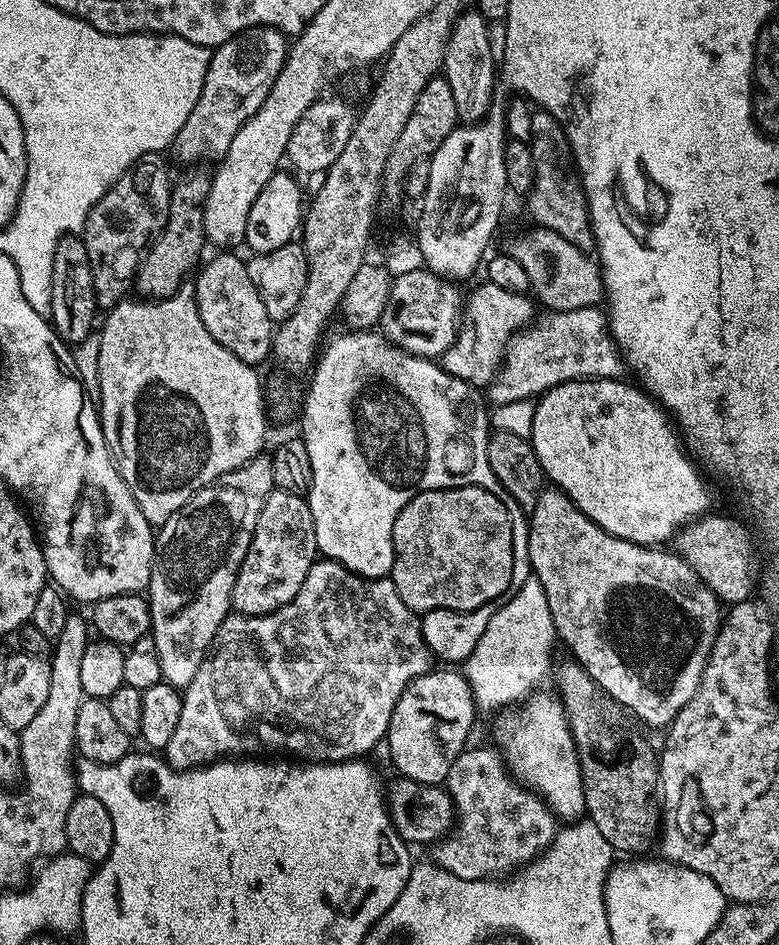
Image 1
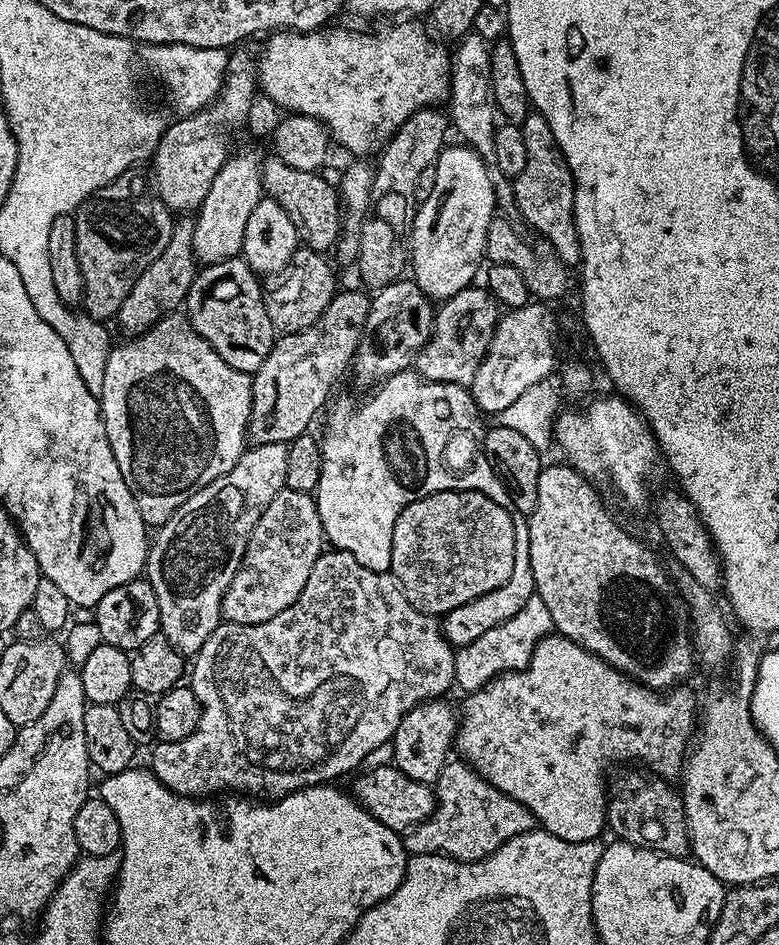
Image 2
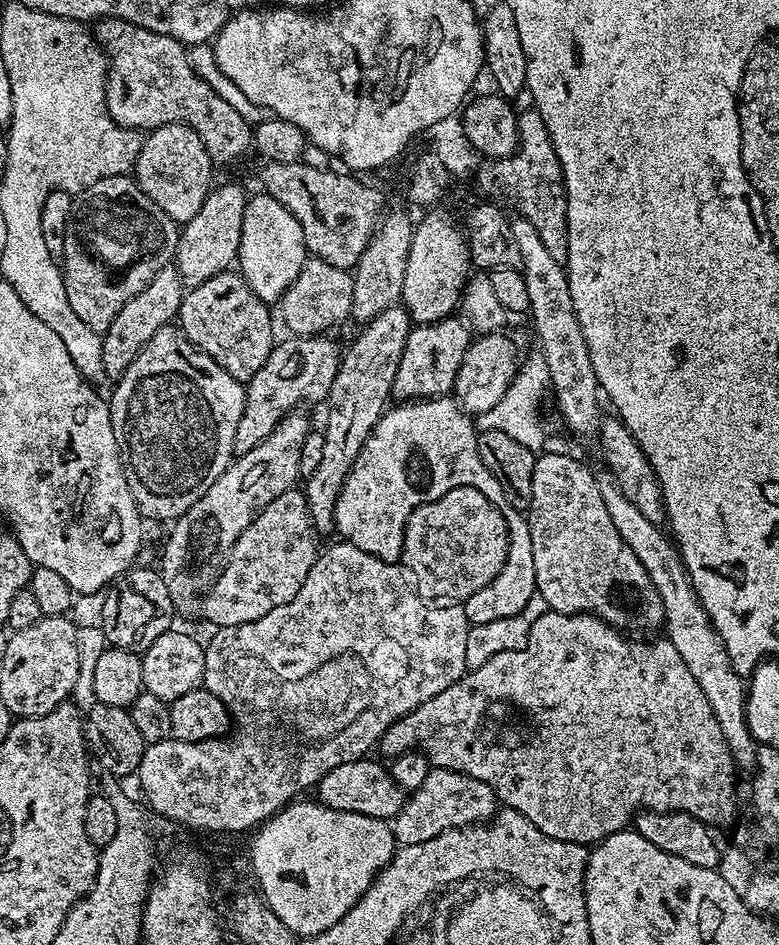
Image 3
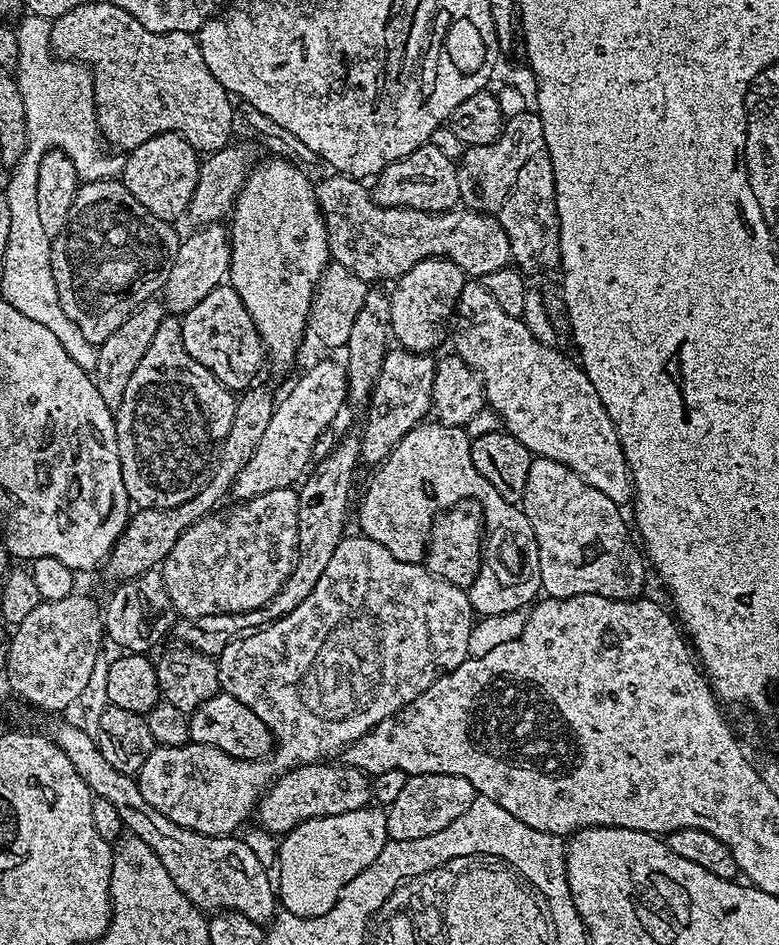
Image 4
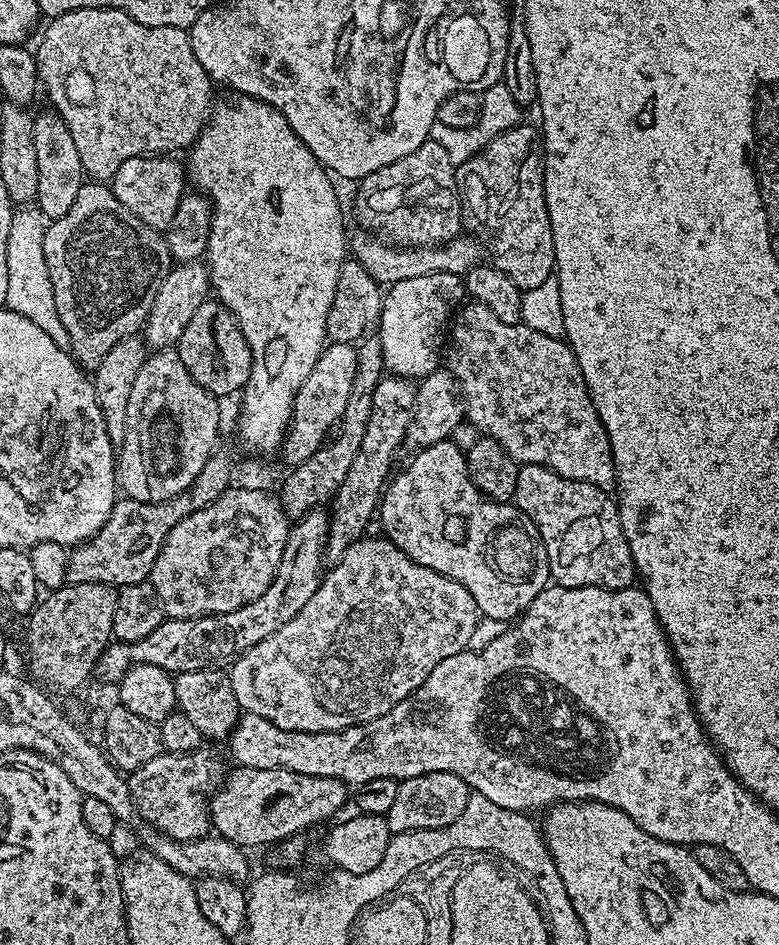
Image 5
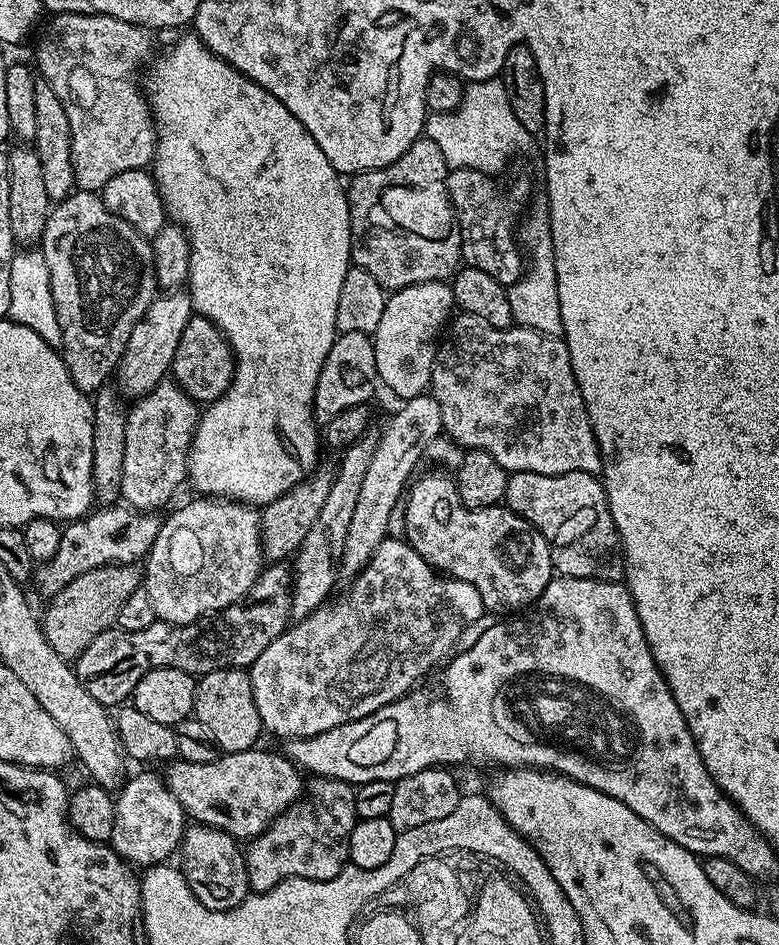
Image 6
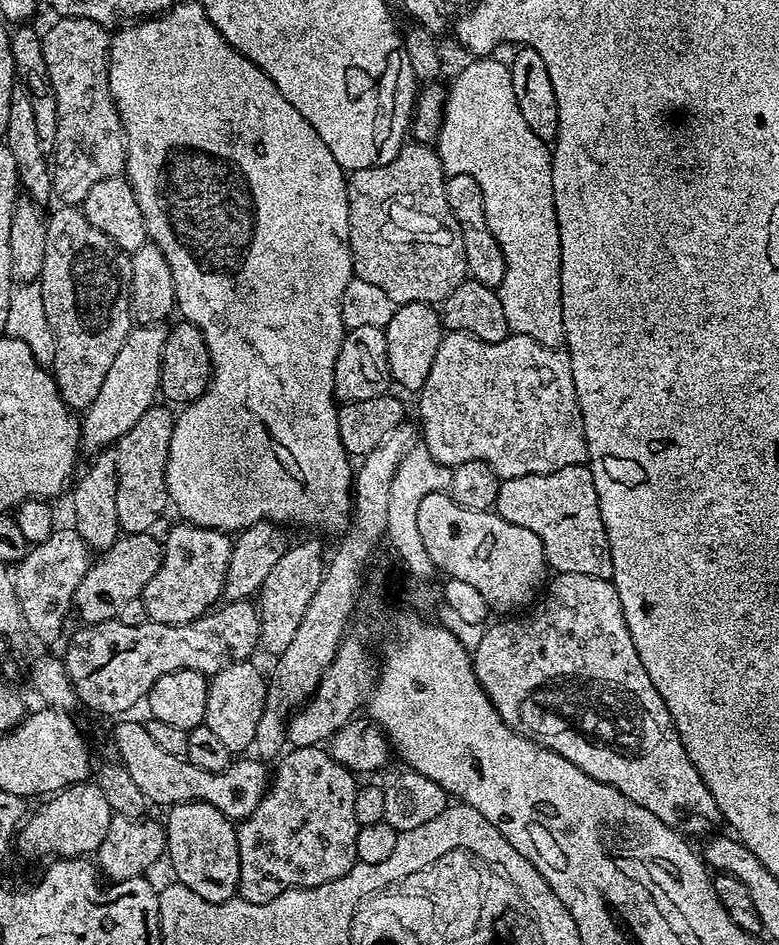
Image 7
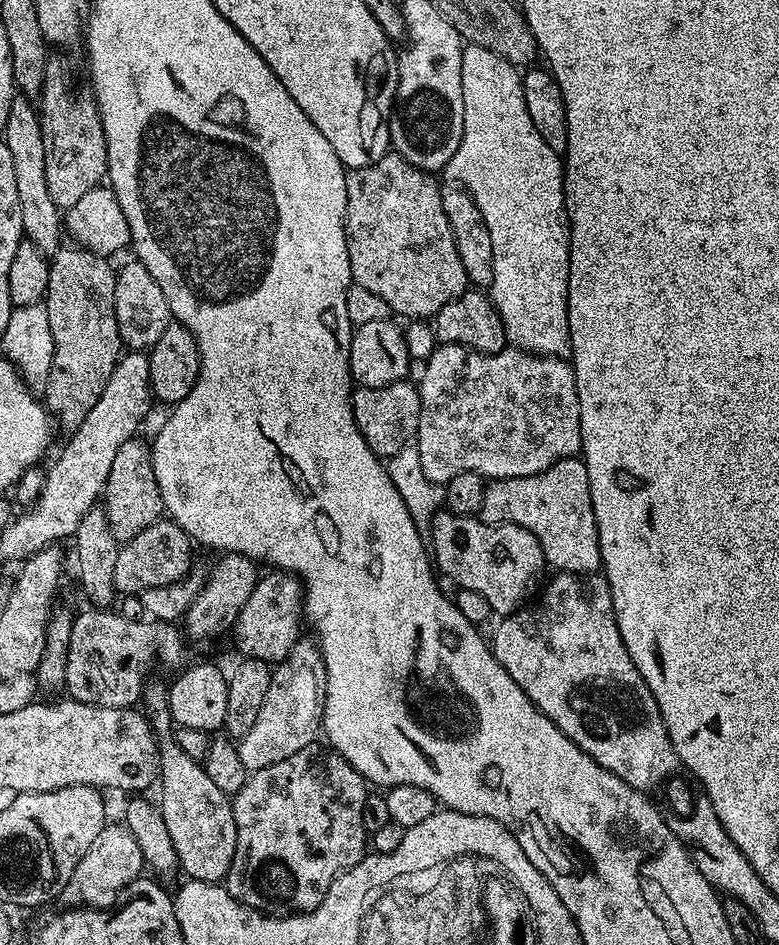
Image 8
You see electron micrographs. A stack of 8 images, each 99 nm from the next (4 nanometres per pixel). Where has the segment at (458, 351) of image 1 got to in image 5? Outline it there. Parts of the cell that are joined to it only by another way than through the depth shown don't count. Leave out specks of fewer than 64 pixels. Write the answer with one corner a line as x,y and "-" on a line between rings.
385,375
378,382
374,390
374,398
370,406
370,422
366,422
366,434
362,438
362,447
358,454
354,454
354,463
350,465
350,470
346,473
346,478
342,478
342,486
338,486
335,496
330,501
330,511
328,512
328,535
324,542
324,558
329,565
337,564
346,554
346,550
355,540
361,539
368,528
368,523
373,523
380,507
382,489
390,479
392,458
396,450
400,450
404,443
406,426
410,426
410,414
414,410
414,398
416,397
416,384
410,380
403,380
401,376

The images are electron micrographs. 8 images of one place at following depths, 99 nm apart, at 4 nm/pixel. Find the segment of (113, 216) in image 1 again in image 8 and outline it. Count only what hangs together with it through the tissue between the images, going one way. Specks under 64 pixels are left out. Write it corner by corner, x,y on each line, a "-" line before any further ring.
62,246
50,258
48,266
48,291
46,303
50,314
50,334
54,334
54,362
50,362
50,378
42,390
42,400
51,419
65,428
65,433
75,432
86,414
94,407
94,402
106,390
110,374
120,361
122,345
118,334
118,318
114,314
114,286
116,285
115,267
111,268
105,257
99,256
88,248

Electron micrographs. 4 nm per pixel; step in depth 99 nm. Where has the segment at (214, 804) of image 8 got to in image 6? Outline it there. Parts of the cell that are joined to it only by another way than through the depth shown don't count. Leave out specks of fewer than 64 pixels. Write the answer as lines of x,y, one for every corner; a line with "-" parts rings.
189,823
185,827
184,837
180,839
179,856
179,867
194,898
198,898
202,906
225,912
238,906
250,895
244,852
241,845
230,834
205,824

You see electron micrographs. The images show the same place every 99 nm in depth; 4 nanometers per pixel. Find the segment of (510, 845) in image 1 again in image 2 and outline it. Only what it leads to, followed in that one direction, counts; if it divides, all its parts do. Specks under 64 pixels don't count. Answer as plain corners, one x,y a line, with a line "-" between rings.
459,758
449,759
445,764
438,774
434,791
436,809
432,812
431,818
423,820
417,828
403,833
404,849
407,850
409,857
438,854
455,860
481,860
494,850
498,850
498,846
502,846
510,838
533,831
537,827
535,818
530,814
530,810
526,810
526,806
522,806
522,802
502,794
502,790
498,790
489,780
479,776
470,765

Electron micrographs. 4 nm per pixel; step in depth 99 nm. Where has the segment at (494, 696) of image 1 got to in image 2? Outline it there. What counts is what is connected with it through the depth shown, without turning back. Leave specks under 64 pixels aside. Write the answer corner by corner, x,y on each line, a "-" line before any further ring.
533,594
526,602
526,606
522,606
522,610
514,614
514,618
506,618
506,622
493,626
490,630
486,630
486,634
474,638
474,642
455,649
455,687
461,688
461,693
464,694
476,692
479,688
486,687
495,676
500,676
503,672
519,672
530,662
542,637
552,631
552,619
550,610
546,610
546,602
542,602
540,596

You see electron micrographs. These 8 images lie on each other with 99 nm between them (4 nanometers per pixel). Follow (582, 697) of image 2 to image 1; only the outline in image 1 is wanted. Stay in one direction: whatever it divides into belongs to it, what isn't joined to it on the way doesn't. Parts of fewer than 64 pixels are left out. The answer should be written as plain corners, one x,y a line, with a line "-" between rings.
540,694
529,695
523,701
524,709
508,706
495,713
496,721
492,724
494,744
517,784
535,792
552,809
553,816
564,822
576,822
586,812
576,743
560,700
555,695
536,695

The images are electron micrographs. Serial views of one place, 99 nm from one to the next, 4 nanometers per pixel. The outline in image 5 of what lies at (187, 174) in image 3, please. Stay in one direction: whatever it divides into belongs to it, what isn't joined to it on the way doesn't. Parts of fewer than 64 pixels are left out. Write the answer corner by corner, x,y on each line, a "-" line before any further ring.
171,155
163,156
139,156
138,158
126,158
122,166
113,174
110,187
114,198
134,214
134,218
142,218
146,226
150,226
159,232
167,232
170,221
180,205
180,199
186,195
186,168

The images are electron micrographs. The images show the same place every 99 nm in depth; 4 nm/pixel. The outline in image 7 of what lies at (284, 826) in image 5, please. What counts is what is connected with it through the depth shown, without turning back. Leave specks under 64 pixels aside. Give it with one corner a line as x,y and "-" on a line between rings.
132,718
119,721
121,724
113,730
112,740
116,743
117,754
120,755
117,756
119,763
124,765
130,778
134,778
134,786
138,786
138,790
142,790
144,797
153,805
171,806
201,800
222,810
222,814
226,814
229,820
239,822
256,809
258,802
262,802
270,783
270,768
265,761
259,758
236,758
224,772
211,773
210,770
192,765
185,757
162,750
162,746
158,746
158,742
150,738
143,723
128,719

